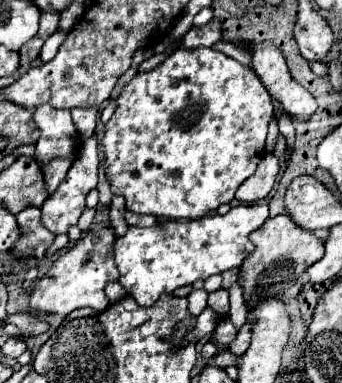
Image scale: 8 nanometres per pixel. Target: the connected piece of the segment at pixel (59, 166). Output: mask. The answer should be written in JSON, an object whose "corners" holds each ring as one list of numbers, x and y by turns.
{"corners":[[54,160,48,166,44,166,44,184,48,194,56,192,60,182,66,178,66,172,70,166,72,166,72,160]]}

